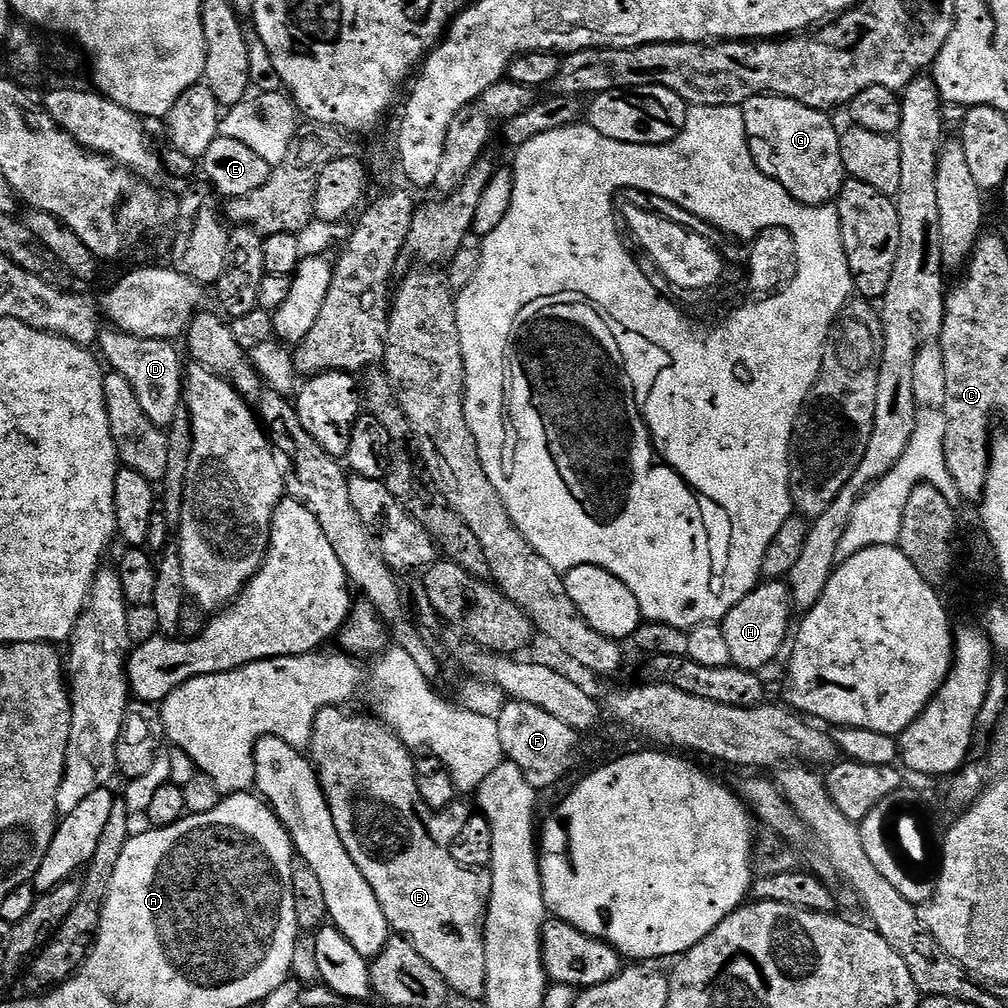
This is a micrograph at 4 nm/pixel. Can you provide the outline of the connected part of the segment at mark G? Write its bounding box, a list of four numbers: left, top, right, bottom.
[742,96,846,208]

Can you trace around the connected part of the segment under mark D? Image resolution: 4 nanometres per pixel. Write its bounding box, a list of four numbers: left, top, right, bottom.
[98,330,184,429]

